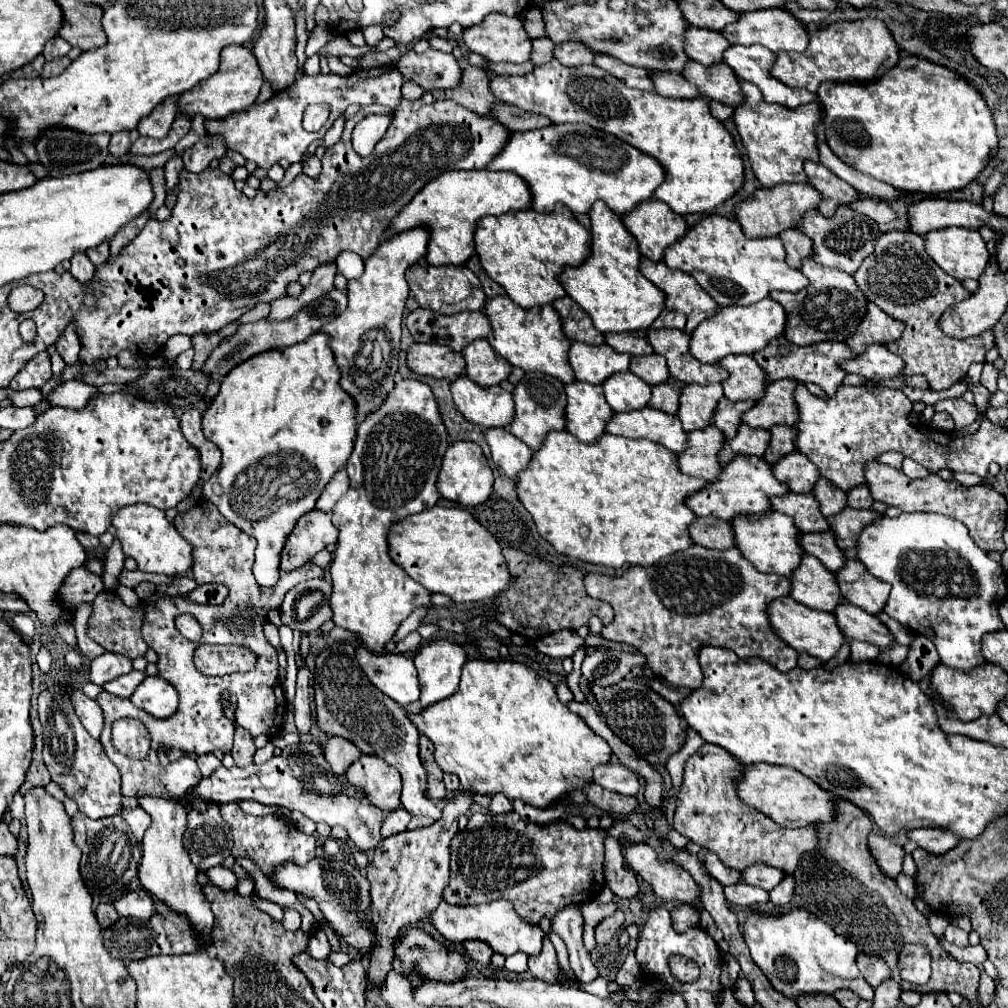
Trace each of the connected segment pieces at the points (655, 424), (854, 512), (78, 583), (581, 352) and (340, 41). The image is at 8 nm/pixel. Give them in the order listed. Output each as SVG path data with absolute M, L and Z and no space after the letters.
M643 407L629 413L615 413L607 425L607 433L627 439L649 439L665 445L673 453L683 453L687 431L675 415Z
M843 509L841 513L837 513L835 517L829 517L829 525L831 531L835 533L837 545L843 551L855 549L857 547L857 537L861 535L861 529L865 525L871 525L877 517L883 517L881 513L873 511L873 509Z
M85 567L73 569L59 589L61 607L69 611L77 611L81 603L93 603L93 599L103 591L103 581L99 575L89 573Z
M573 343L569 351L569 363L575 371L577 381L587 381L593 385L601 385L611 375L627 371L631 357L625 353L617 353L609 345L585 345Z
M335 37L329 45L325 45L321 51L319 51L319 55L335 55L335 57L343 57L343 55L349 55L349 57L363 57L365 53L369 53L369 51L373 51L375 47L371 47L371 45L363 45L363 47L355 47L347 37Z

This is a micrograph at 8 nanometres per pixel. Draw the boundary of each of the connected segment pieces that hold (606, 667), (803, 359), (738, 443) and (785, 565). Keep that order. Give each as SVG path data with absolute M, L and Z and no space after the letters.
M593 651L585 657L581 673L589 683L607 687L621 681L633 665L643 665L645 657L641 653L623 653L623 651Z
M785 337L773 339L765 349L753 353L753 357L757 359L757 363L769 373L769 381L777 381L777 379L797 379L799 383L817 383L829 397L833 397L837 393L837 389L843 385L845 379L845 371L841 369L843 361L849 359L857 359L855 353L851 353L851 349L845 343L837 343L837 341L821 341L821 343L813 343L807 347L799 347L793 345L791 341L787 341Z
M743 423L741 429L737 431L737 437L725 441L725 445L719 453L719 459L723 463L729 463L737 455L757 455L757 457L761 457L767 447L769 447L769 431L753 429L753 427Z
M769 511L769 513L763 513L761 517L735 517L731 523L733 523L737 549L759 571L775 573L775 575L783 575L783 577L793 577L793 573L803 557L801 543L797 541L801 531L793 525L793 519L785 517L779 511Z

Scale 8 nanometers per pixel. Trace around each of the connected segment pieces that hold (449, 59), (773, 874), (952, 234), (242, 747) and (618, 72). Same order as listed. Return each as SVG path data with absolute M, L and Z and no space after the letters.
M413 49L405 51L397 63L397 69L403 75L403 81L413 81L425 91L457 89L463 77L453 53L435 49L427 49L425 53L415 53Z
M761 863L751 865L749 869L741 871L741 883L749 883L765 891L771 891L783 877L785 873L781 869L775 869L771 865L761 865Z
M939 229L927 233L925 247L933 261L951 277L979 279L989 263L987 243L975 229Z
M241 727L235 729L235 745L233 745L231 755L233 755L237 767L245 767L245 765L253 763L253 755L255 755L253 737Z
M595 55L595 65L601 67L603 71L611 73L619 81L623 81L627 87L641 89L641 91L655 91L651 75L645 69L625 65L625 63L621 63L621 61L617 61L615 57L609 57L609 55Z

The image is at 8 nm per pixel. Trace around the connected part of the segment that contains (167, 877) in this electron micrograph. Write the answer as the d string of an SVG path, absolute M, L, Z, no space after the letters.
M139 797L141 807L151 815L151 825L143 837L143 859L139 863L139 881L141 885L159 901L163 901L177 915L189 917L189 925L197 937L199 949L207 947L213 929L213 911L205 899L201 885L197 883L197 867L191 863L187 851L183 849L181 837L185 831L187 811L175 801L161 797Z

